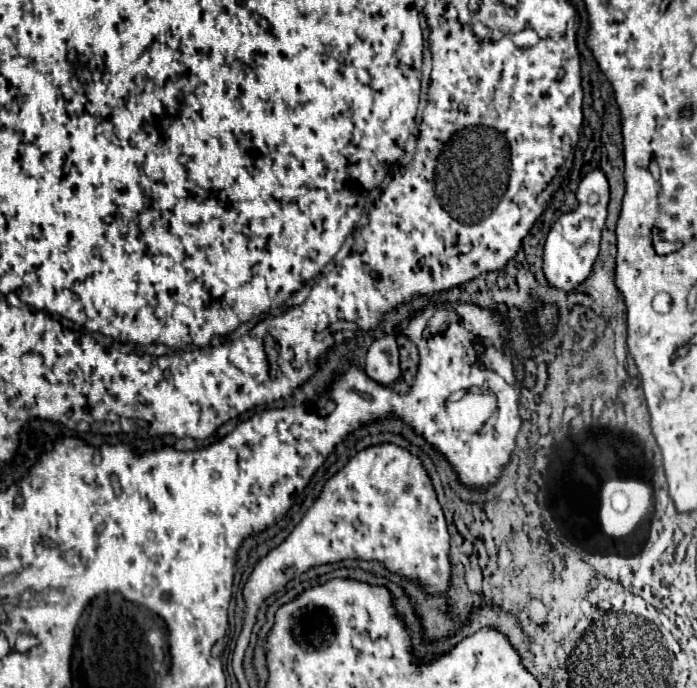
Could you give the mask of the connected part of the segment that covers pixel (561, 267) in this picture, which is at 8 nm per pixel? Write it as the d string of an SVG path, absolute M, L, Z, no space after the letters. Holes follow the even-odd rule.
M592 170L590 174L584 176L584 180L578 186L576 192L578 198L578 208L560 216L556 220L556 224L552 226L546 244L544 244L544 274L548 278L548 282L564 292L574 290L580 282L584 282L584 278L590 274L592 270L592 262L596 260L598 254L598 246L600 246L600 232L604 228L604 216L606 216L606 208L608 208L608 180L602 172ZM592 194L598 194L598 202L590 204L588 198Z

